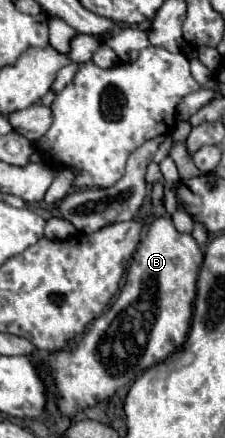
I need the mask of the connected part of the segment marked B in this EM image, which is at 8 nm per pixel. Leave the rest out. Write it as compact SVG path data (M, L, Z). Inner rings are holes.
M171 216L153 220L145 240L133 254L125 286L111 310L101 314L87 328L77 348L71 352L61 350L47 358L59 390L57 406L63 414L75 416L79 410L113 396L121 386L131 384L143 370L165 360L185 342L193 316L195 282L201 264L203 252L191 234L177 232ZM185 288L189 290L189 314Z

